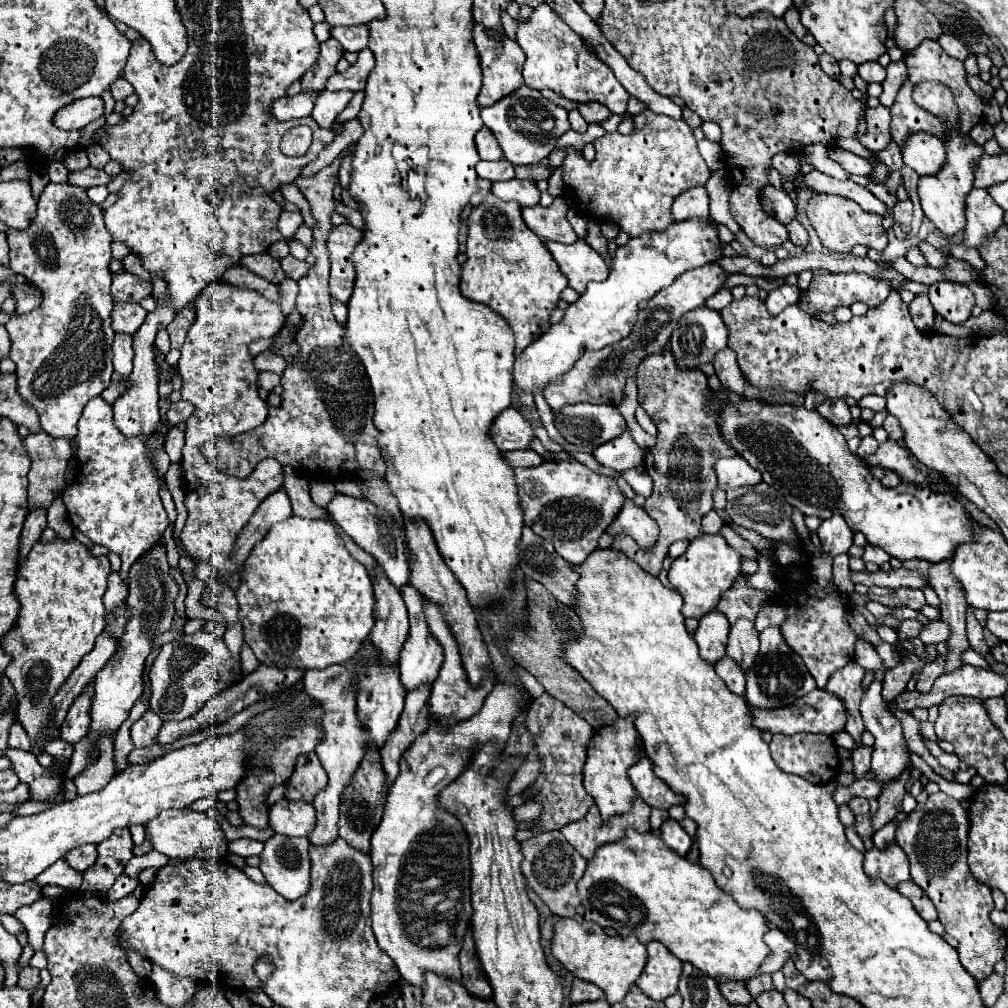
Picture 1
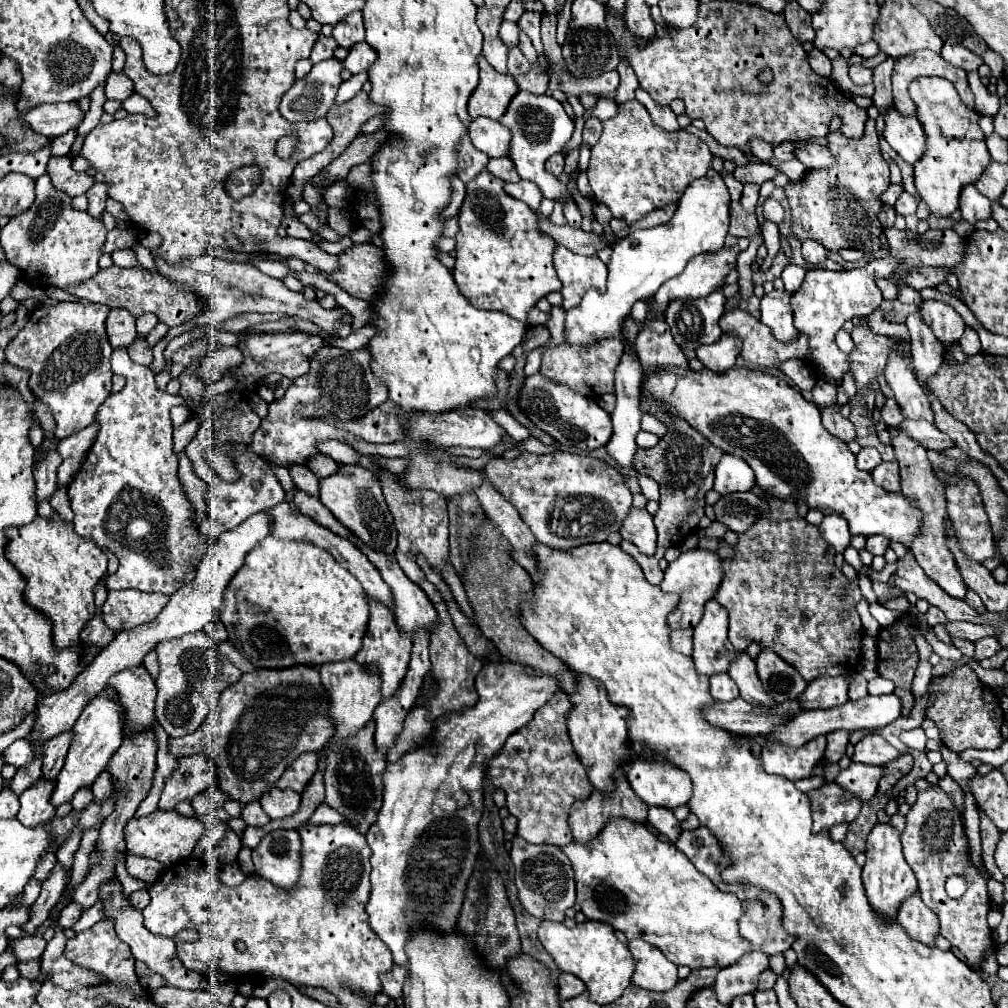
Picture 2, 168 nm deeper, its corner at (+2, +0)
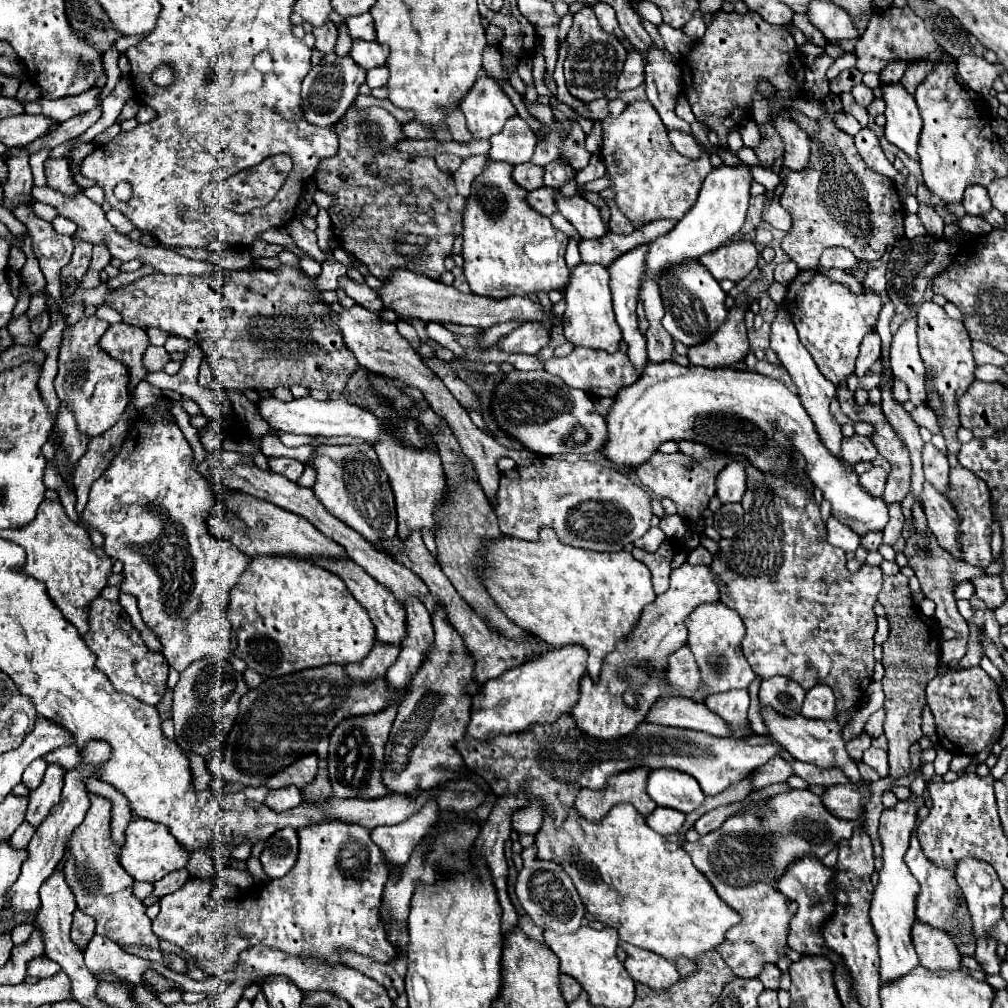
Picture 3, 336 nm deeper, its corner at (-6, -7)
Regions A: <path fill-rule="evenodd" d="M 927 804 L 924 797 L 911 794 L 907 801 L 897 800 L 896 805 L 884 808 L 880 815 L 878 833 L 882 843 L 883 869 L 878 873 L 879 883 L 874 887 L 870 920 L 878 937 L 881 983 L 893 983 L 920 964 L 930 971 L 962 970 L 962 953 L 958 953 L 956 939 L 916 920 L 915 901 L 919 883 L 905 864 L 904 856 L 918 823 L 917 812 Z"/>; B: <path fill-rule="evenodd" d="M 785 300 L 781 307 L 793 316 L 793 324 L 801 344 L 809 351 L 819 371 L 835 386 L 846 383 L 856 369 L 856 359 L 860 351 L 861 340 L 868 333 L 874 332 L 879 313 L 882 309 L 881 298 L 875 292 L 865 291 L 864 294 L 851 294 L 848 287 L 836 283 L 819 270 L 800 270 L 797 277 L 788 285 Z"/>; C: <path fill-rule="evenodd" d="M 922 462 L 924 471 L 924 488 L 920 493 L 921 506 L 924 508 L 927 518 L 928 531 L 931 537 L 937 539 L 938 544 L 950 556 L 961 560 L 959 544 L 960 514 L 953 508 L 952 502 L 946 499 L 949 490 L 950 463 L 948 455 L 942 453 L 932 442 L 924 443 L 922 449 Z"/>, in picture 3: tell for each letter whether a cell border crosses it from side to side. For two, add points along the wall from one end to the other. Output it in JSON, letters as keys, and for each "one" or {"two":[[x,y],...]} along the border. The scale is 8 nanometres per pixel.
{"A":{"two":[[916,920],[911,928],[911,941],[920,963]]},"B":"one","C":{"two":[[925,480],[935,488],[945,495]]}}

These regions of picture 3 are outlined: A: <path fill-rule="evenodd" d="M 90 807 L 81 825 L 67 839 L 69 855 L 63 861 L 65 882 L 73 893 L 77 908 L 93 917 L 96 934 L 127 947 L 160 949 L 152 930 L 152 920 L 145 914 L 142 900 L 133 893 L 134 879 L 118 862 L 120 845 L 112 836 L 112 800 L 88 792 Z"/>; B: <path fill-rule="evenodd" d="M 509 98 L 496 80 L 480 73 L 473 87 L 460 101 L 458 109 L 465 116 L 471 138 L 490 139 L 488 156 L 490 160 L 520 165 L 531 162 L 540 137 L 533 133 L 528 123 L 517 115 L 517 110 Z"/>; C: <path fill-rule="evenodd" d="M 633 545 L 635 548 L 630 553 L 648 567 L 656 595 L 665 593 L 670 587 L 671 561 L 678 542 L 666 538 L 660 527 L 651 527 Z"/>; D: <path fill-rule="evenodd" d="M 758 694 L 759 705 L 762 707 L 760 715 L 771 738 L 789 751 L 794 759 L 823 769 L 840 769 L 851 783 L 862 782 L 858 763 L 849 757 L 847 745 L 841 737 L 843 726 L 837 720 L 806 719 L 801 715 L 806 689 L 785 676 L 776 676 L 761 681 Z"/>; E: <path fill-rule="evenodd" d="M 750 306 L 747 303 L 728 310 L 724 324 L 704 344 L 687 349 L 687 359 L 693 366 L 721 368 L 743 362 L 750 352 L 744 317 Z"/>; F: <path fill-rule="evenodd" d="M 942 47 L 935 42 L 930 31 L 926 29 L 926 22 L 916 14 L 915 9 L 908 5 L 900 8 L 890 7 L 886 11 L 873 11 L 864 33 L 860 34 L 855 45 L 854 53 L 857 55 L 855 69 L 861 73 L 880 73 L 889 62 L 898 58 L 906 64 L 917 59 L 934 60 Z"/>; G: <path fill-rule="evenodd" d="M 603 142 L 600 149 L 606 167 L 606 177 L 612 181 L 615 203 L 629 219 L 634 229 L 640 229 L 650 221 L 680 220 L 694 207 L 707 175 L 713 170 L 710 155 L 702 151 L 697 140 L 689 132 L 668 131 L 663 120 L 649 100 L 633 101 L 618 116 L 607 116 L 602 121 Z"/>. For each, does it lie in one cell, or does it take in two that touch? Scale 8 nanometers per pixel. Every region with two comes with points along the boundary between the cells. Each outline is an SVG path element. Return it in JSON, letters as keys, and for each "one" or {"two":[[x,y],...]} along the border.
{"A":"one","B":{"two":[[516,114],[504,123],[499,132],[494,133],[489,138]]},"C":{"two":[[666,538],[652,552],[635,548]]},"D":{"two":[[762,707],[767,706],[782,716],[800,714]]},"E":"one","F":"one","G":{"two":[[668,131],[667,136],[672,146],[689,159],[695,160],[704,152]]}}

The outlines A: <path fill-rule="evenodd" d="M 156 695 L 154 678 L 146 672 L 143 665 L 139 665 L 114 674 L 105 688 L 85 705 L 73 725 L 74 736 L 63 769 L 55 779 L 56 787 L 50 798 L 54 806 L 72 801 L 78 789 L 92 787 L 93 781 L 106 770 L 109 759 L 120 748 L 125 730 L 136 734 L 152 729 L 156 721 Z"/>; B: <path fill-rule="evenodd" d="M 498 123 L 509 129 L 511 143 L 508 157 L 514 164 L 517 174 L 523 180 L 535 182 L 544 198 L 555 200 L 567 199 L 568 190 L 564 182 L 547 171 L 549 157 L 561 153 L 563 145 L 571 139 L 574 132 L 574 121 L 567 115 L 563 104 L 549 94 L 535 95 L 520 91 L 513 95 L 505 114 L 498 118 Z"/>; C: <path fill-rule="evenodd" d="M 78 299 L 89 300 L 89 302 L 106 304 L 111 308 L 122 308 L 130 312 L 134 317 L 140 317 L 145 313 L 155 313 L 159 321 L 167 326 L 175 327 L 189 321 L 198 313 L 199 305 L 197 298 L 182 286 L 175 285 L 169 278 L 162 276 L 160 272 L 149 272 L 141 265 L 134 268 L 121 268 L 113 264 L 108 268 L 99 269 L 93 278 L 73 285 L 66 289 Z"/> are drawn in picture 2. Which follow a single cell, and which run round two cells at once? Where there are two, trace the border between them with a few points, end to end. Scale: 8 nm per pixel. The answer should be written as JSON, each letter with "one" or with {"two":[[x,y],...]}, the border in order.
{"A":{"two":[[109,683],[120,697],[120,703],[124,709],[123,722],[125,729]]},"B":"one","C":"one"}

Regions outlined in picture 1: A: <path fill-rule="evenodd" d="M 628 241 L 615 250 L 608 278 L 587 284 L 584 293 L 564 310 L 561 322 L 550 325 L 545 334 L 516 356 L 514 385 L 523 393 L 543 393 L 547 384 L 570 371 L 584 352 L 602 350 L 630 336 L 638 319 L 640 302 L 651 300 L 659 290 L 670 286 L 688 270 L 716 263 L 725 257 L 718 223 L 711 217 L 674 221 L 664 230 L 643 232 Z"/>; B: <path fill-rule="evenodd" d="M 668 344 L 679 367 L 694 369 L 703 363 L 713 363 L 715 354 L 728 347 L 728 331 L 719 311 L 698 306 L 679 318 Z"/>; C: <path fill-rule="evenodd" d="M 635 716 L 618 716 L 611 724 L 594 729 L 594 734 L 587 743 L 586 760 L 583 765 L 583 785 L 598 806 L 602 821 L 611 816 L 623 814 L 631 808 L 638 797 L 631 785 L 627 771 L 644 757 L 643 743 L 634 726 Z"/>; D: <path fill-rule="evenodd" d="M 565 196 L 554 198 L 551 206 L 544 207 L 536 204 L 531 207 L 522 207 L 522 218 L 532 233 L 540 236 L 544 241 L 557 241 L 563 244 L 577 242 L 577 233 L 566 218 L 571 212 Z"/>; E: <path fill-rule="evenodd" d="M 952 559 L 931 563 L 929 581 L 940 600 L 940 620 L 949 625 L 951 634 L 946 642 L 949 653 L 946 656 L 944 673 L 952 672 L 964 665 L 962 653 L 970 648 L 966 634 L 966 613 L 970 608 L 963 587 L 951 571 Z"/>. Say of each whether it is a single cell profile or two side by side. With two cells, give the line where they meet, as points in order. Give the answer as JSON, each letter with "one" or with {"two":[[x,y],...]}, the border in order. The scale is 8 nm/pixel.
{"A":"one","B":"one","C":"one","D":"one","E":"one"}

